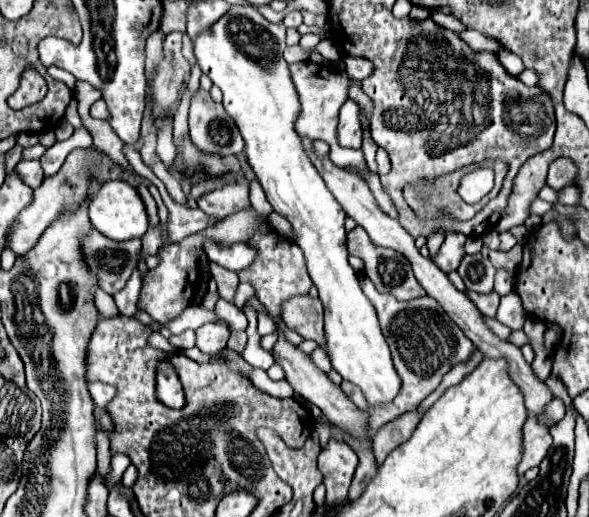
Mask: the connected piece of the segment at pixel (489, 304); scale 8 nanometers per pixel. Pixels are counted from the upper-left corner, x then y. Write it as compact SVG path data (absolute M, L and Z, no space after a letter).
M467 292L467 296L469 296L469 300L481 310L483 316L495 318L495 312L497 312L497 310L493 310L493 308L499 304L497 292L489 292L489 294L485 294L485 296L481 296L481 294L477 294L477 292Z

